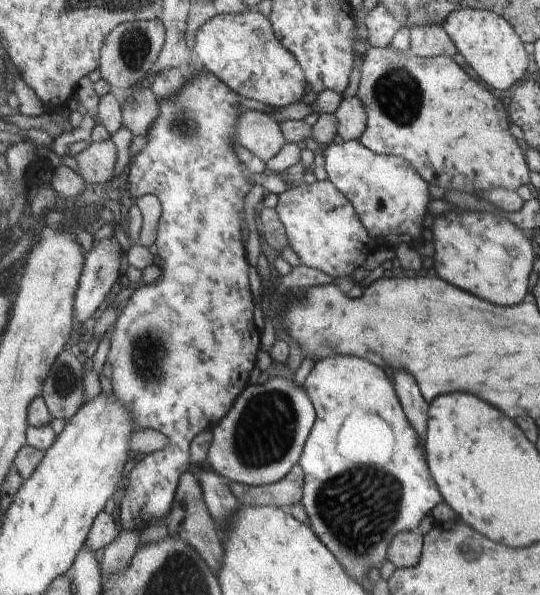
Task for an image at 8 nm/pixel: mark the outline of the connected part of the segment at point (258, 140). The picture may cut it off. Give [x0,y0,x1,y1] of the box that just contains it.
[239,110,286,161]

